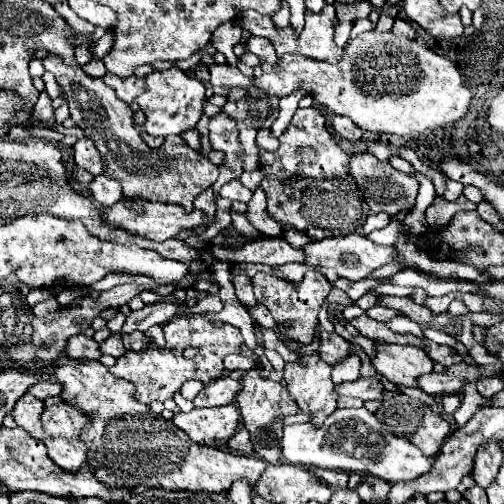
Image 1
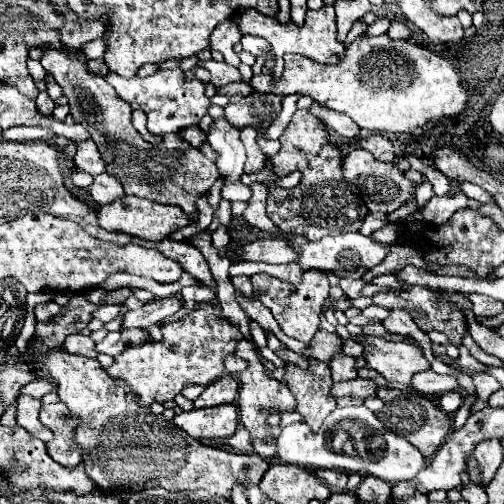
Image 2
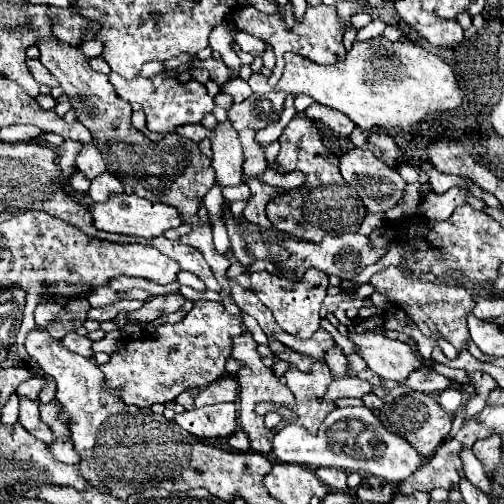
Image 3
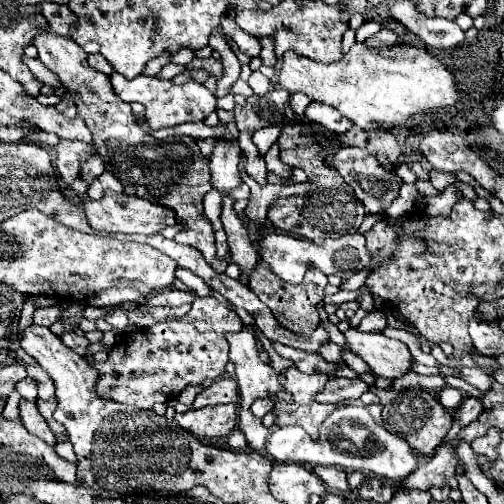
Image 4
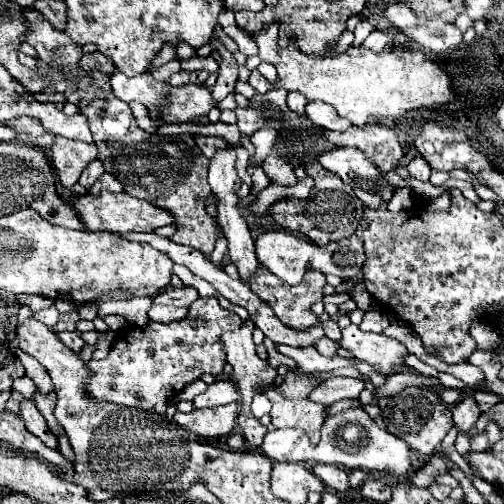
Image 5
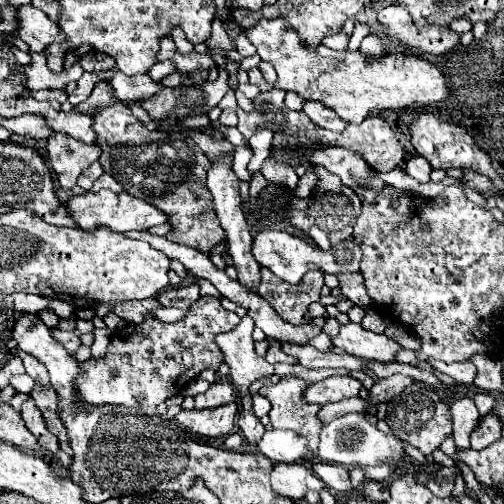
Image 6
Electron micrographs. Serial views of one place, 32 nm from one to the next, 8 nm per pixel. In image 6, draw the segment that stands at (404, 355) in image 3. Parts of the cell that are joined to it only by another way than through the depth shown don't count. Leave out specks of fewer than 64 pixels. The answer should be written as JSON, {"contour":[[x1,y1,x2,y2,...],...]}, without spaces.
{"contour":[[354,322,340,326,340,334,332,338,332,342,336,348,342,348,352,356,360,356,370,362,382,362,382,364,394,362,396,354,402,350,402,346,392,338,364,330,360,324]]}

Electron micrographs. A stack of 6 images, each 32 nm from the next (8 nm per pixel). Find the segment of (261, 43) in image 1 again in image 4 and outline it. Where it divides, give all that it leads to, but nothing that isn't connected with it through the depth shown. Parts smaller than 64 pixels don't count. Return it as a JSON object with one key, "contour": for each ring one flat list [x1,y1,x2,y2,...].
{"contour":[[228,12,222,16,222,28,224,32,238,44,238,48,244,52,244,54,250,54,250,56,258,56,260,54,260,42,258,38,246,34,244,30,240,30,234,22,234,12]]}

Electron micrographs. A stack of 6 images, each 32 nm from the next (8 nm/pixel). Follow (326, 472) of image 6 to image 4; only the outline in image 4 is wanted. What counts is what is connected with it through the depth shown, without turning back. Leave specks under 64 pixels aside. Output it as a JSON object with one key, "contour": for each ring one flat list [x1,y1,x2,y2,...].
{"contour":[[316,466,314,474,332,490,338,492,346,492,348,490,348,482,346,482,346,472,340,468,324,468,324,466]]}

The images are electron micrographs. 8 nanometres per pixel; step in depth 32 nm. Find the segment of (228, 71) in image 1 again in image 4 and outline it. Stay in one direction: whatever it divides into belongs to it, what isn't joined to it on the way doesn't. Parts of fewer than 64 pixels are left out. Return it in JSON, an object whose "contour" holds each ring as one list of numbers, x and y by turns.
{"contour":[[210,56,210,58,206,58,206,60,194,58,194,60,188,64,188,68,190,68,190,70,194,70,194,68,202,68,202,70,208,70,208,74,210,74,210,76,216,76,216,78,224,76,224,68,222,68,222,62,220,62,220,60,214,60,212,56]]}

